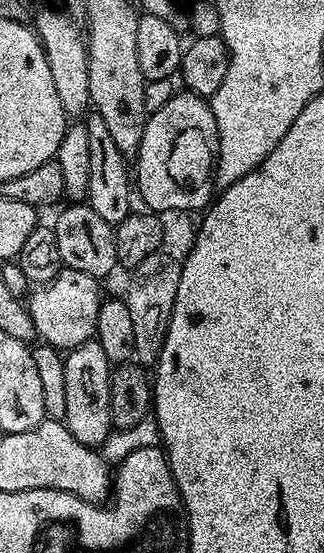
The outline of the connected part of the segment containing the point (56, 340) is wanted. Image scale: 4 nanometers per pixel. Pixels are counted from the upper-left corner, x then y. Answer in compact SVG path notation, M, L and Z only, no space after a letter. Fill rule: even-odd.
M66 268L60 269L52 282L36 285L31 298L26 299L36 335L46 345L54 346L60 352L75 350L81 344L92 341L97 328L97 312L101 312L101 304L105 300L105 294L99 291L99 286L100 279Z

